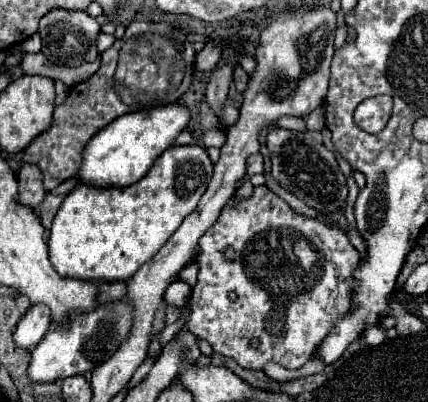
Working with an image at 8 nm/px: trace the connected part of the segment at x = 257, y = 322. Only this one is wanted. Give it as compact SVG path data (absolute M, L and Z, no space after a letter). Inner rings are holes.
M255 186L251 198L239 202L229 200L215 224L197 244L195 262L199 264L199 274L189 296L189 332L207 340L217 354L233 358L241 368L263 370L265 364L275 362L283 368L299 370L305 362L315 358L335 322L347 314L353 298L351 292L357 284L355 270L359 260L359 252L343 230L301 216L267 186ZM227 248L233 248L233 260L225 256ZM339 252L355 256L351 262L341 262L337 258ZM231 292L237 292L237 302L229 300Z

